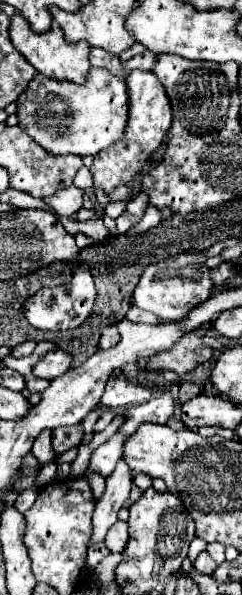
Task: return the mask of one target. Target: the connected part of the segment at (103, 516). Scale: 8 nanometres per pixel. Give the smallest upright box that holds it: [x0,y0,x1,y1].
[89,460,133,544]

